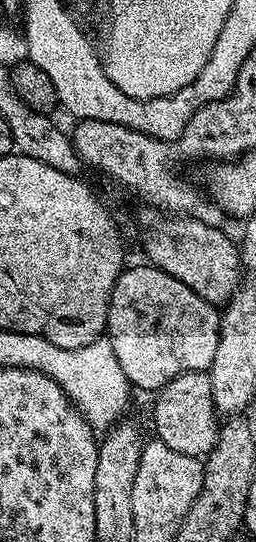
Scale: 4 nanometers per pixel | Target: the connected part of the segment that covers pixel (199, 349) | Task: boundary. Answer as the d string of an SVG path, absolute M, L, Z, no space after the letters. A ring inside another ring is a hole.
M128 265L121 271L108 302L106 337L110 345L114 345L114 357L118 357L118 365L122 365L122 373L126 373L129 384L133 388L141 387L144 391L156 393L182 373L207 371L218 350L221 312L198 297L194 289L178 281L178 277L170 277L170 273L151 265L143 266Z

